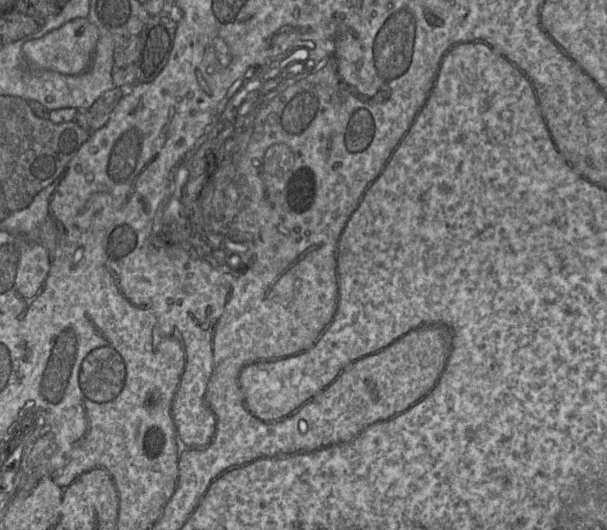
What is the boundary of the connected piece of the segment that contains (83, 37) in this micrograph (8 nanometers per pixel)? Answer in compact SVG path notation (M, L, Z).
M76 18L39 39L26 41L22 51L26 59L39 68L63 75L78 75L90 67L98 38L99 30L88 18Z

